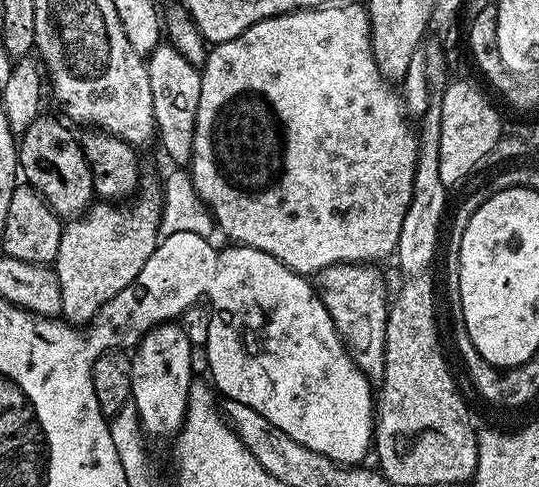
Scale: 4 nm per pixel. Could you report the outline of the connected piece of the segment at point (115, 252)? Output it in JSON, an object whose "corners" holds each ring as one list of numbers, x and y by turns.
{"corners":[[157,188,144,189,129,203,99,200,91,204,82,216,63,224,60,247,54,256,52,268,60,283,61,316,69,324,75,327,89,325,93,317,102,310,104,303,108,303,108,299,120,295,120,291,124,291,124,287,128,287,132,279,140,275,140,267,144,267,152,251,156,251,162,233,162,194]]}

